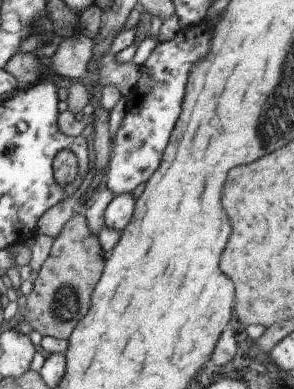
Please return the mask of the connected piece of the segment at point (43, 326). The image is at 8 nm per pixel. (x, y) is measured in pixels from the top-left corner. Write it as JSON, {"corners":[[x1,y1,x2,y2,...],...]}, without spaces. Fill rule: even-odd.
{"corners":[[74,212,53,239,49,256,40,266,32,290,25,298,24,321,32,331,42,337,69,338,78,320,90,307,90,294,102,273,104,255,97,238,90,234,82,212]]}

